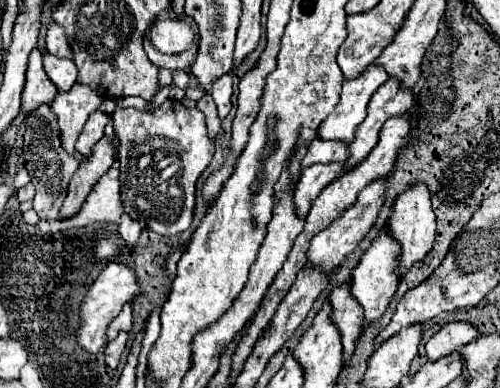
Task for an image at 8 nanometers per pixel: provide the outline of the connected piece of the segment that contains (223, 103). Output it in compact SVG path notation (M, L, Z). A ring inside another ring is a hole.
M224 75L224 77L218 77L214 83L212 83L212 97L218 105L218 115L220 119L224 119L230 111L230 97L232 97L232 77L230 75Z

